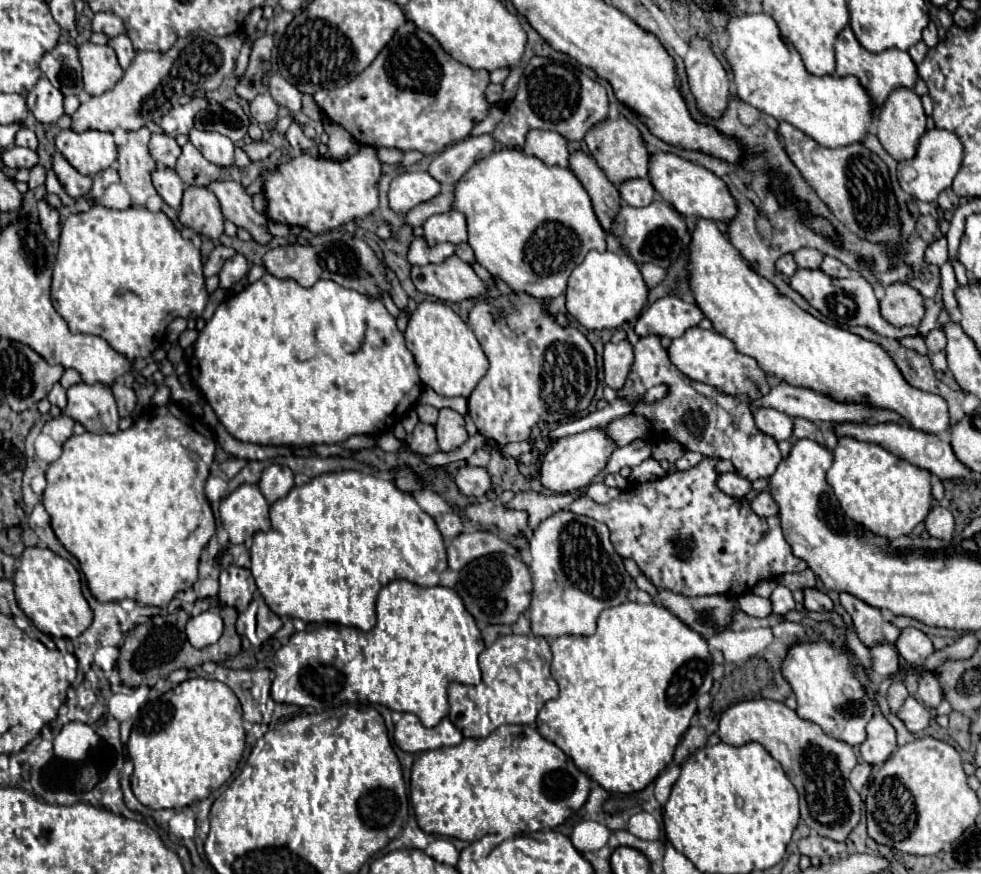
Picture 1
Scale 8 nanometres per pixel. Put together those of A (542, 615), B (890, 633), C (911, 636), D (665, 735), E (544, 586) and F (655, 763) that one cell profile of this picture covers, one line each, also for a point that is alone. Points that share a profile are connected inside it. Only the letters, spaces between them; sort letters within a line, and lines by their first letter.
A E
B
C
D F

